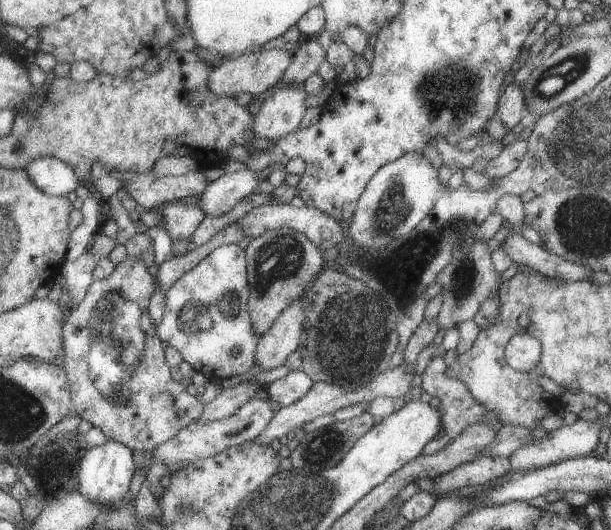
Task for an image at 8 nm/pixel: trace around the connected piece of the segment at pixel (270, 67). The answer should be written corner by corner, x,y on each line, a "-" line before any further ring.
282,48
271,50
260,50
254,52
243,51
235,59
221,61
213,67
211,75
208,76
208,88
219,95
237,95
237,93
249,93
258,96
269,87
277,85
277,79
283,75
291,63
291,53

